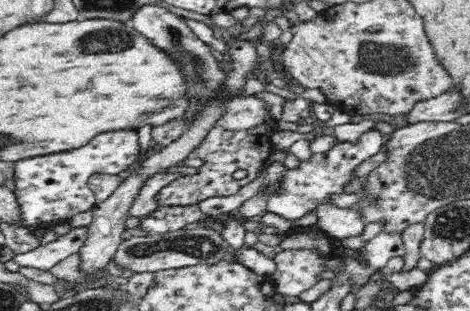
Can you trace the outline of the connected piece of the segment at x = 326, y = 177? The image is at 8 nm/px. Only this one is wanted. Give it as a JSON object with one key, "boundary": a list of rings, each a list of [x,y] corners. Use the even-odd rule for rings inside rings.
{"boundary":[[[372,129],[362,134],[354,143],[338,141],[326,153],[316,153],[310,155],[308,159],[300,159],[300,165],[296,169],[288,168],[283,174],[280,193],[268,198],[267,211],[286,219],[302,219],[304,215],[316,213],[318,205],[330,205],[330,197],[344,193],[344,185],[355,178],[356,168],[363,161],[384,150],[386,139],[383,133]]]}

